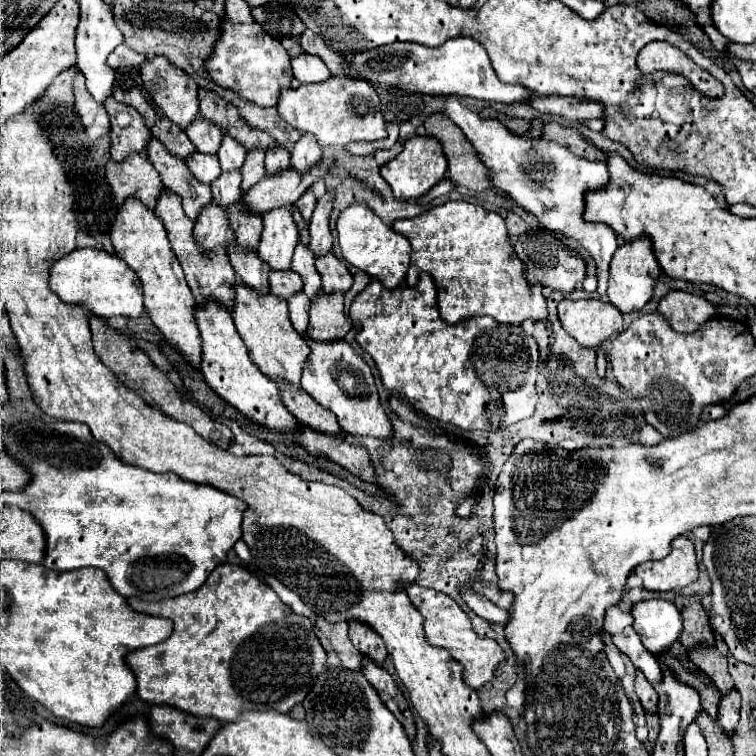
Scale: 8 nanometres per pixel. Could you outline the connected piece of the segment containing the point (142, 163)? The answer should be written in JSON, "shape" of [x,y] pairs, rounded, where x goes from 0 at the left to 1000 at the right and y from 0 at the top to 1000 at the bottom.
{"shape":[[[190,205],[169,208],[164,216],[146,213],[140,221],[140,237],[156,274],[161,274],[169,261],[177,261],[204,279],[209,261],[217,253],[212,231]]]}

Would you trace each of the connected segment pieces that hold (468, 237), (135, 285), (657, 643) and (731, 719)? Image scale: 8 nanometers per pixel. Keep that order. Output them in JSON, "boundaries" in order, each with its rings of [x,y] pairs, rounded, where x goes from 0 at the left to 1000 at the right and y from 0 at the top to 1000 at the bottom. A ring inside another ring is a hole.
{"boundaries":[[[[593,266],[548,290],[521,292],[519,300],[545,324],[537,374],[550,377],[558,358],[569,361],[577,374],[585,425],[601,430],[630,417],[648,417],[661,427],[688,430],[696,422],[714,425],[725,417],[717,380],[701,382],[696,356],[683,340],[659,282],[616,266]]],[[[98,329],[66,353],[66,382],[90,403],[114,403],[127,419],[140,422],[148,417],[185,419],[190,414],[188,382],[180,361],[153,337],[135,329]]],[[[878,792],[847,795],[836,806],[839,832],[862,866],[876,866],[902,837],[902,816],[892,798]]],[[[971,911],[960,922],[955,922],[955,927],[952,927],[950,956],[968,975],[976,951],[979,951],[979,917]]]]}

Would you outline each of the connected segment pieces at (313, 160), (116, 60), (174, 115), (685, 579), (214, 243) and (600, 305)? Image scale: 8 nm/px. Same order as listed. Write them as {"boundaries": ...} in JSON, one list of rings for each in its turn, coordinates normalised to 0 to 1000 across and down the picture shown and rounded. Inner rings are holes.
{"boundaries":[[[[405,176],[386,197],[386,221],[394,229],[405,229],[405,224],[415,221],[426,210],[426,197],[415,187],[415,179]]],[[[156,60],[146,75],[143,75],[143,86],[156,91],[156,89],[175,89],[175,91],[185,91],[185,86],[193,81],[193,73],[175,67],[169,60]]],[[[220,75],[196,78],[185,91],[185,102],[193,123],[212,142],[217,155],[222,155],[238,171],[249,171],[249,165],[262,155],[262,115],[254,110],[254,104],[241,91],[230,89]]],[[[902,708],[889,716],[889,729],[873,742],[854,742],[839,753],[860,782],[897,782],[923,766],[923,742],[915,716]]],[[[286,269],[267,276],[262,292],[257,295],[257,316],[267,324],[270,332],[302,327],[304,321],[310,321],[312,313],[304,303],[299,276],[291,276]]],[[[746,396],[738,403],[738,417],[749,440],[770,459],[791,459],[825,433],[823,414],[810,401],[794,396]]]]}

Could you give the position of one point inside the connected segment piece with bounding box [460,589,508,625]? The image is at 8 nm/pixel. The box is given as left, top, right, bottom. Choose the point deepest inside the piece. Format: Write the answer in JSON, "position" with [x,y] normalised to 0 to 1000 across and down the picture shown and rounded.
{"position":[632,798]}

